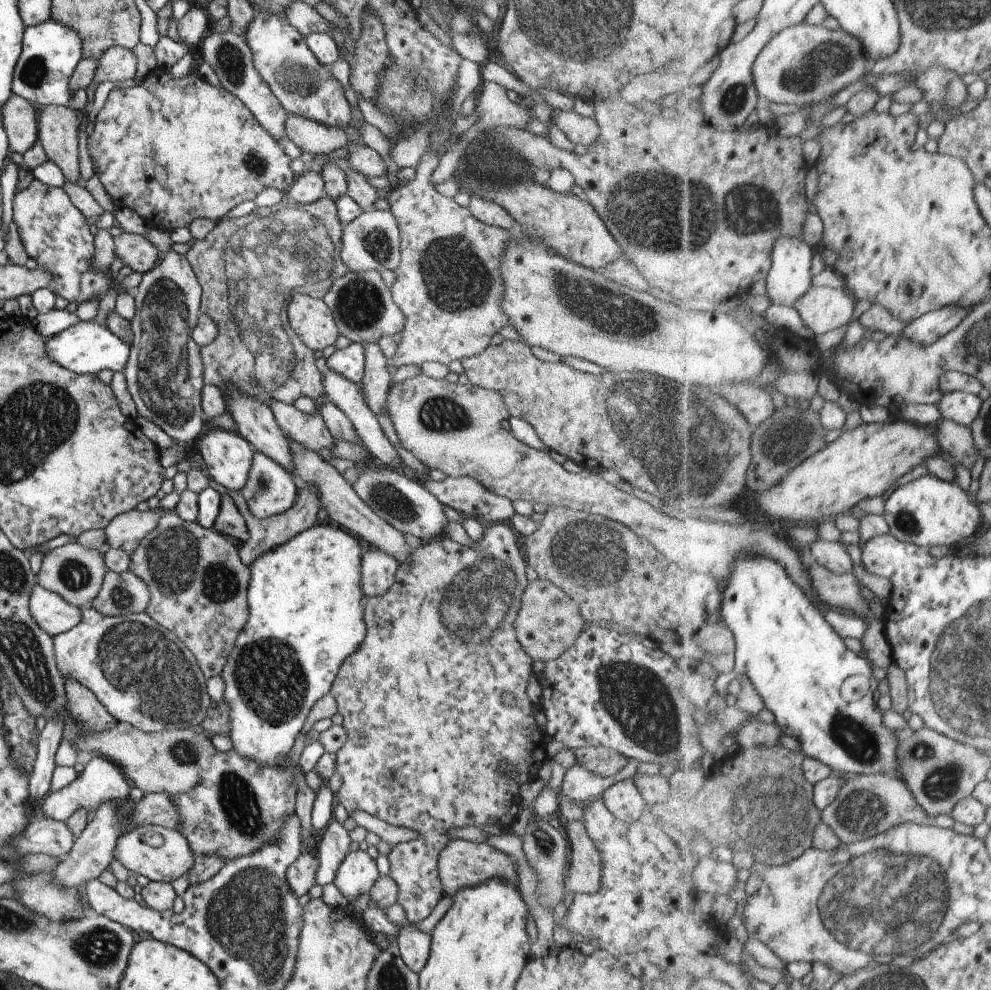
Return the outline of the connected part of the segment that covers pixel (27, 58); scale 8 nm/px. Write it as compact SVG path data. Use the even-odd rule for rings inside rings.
M51 18L42 24L27 26L22 33L22 48L13 70L12 94L38 104L39 108L48 105L70 108L73 92L69 92L69 76L82 59L81 50L77 32Z

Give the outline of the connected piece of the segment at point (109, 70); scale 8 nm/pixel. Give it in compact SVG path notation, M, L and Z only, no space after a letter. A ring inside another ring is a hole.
M110 47L98 60L93 84L123 82L135 76L137 61L129 48Z

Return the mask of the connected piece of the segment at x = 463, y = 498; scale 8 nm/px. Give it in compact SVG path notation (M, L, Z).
M469 476L446 477L441 482L425 477L417 482L442 506L461 513L463 517L480 520L482 524L509 523L511 516L515 514L511 501L487 492Z

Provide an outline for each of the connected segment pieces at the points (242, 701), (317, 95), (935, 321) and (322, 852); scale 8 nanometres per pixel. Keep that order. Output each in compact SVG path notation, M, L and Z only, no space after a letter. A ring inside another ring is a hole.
M317 523L314 527L307 528L293 536L291 540L285 540L285 544L277 544L275 548L269 548L269 552L261 552L249 566L249 580L247 580L247 591L245 594L245 606L247 606L247 620L237 634L233 648L229 648L229 655L225 656L225 664L219 672L219 677L224 683L222 701L229 706L229 738L235 748L235 752L243 754L245 758L253 760L257 766L279 766L283 756L290 752L293 741L302 729L303 722L309 709L321 696L330 693L332 683L341 667L341 662L357 651L357 646L365 638L365 624L363 624L363 606L361 602L365 597L361 594L361 580L359 580L359 564L361 563L361 546L340 527L326 523Z
M256 11L255 18L241 36L251 50L255 70L285 113L313 120L329 128L345 128L347 124L353 124L351 106L341 84L333 78L328 68L317 62L309 48L306 48L304 38L283 17Z
M956 305L955 307L951 307L948 309L939 309L936 311L931 311L930 313L925 313L923 316L920 316L918 319L915 319L913 322L910 322L905 328L904 331L901 332L901 334L904 337L907 337L909 340L912 340L913 342L916 342L918 345L932 345L934 342L937 342L940 338L943 338L949 331L952 331L965 317L968 316L969 312L971 312L971 310L973 310L972 307L971 309L967 309L966 307L959 307L958 305Z
M332 818L325 826L325 832L321 834L321 840L317 846L314 884L322 887L333 883L333 874L337 872L345 854L353 847L345 828Z

